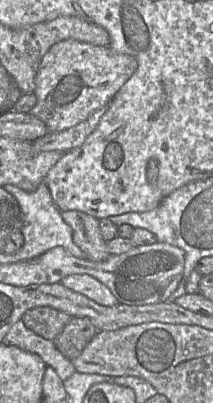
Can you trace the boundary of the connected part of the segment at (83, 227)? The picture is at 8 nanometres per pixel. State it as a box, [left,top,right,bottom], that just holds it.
[61,210,110,261]

